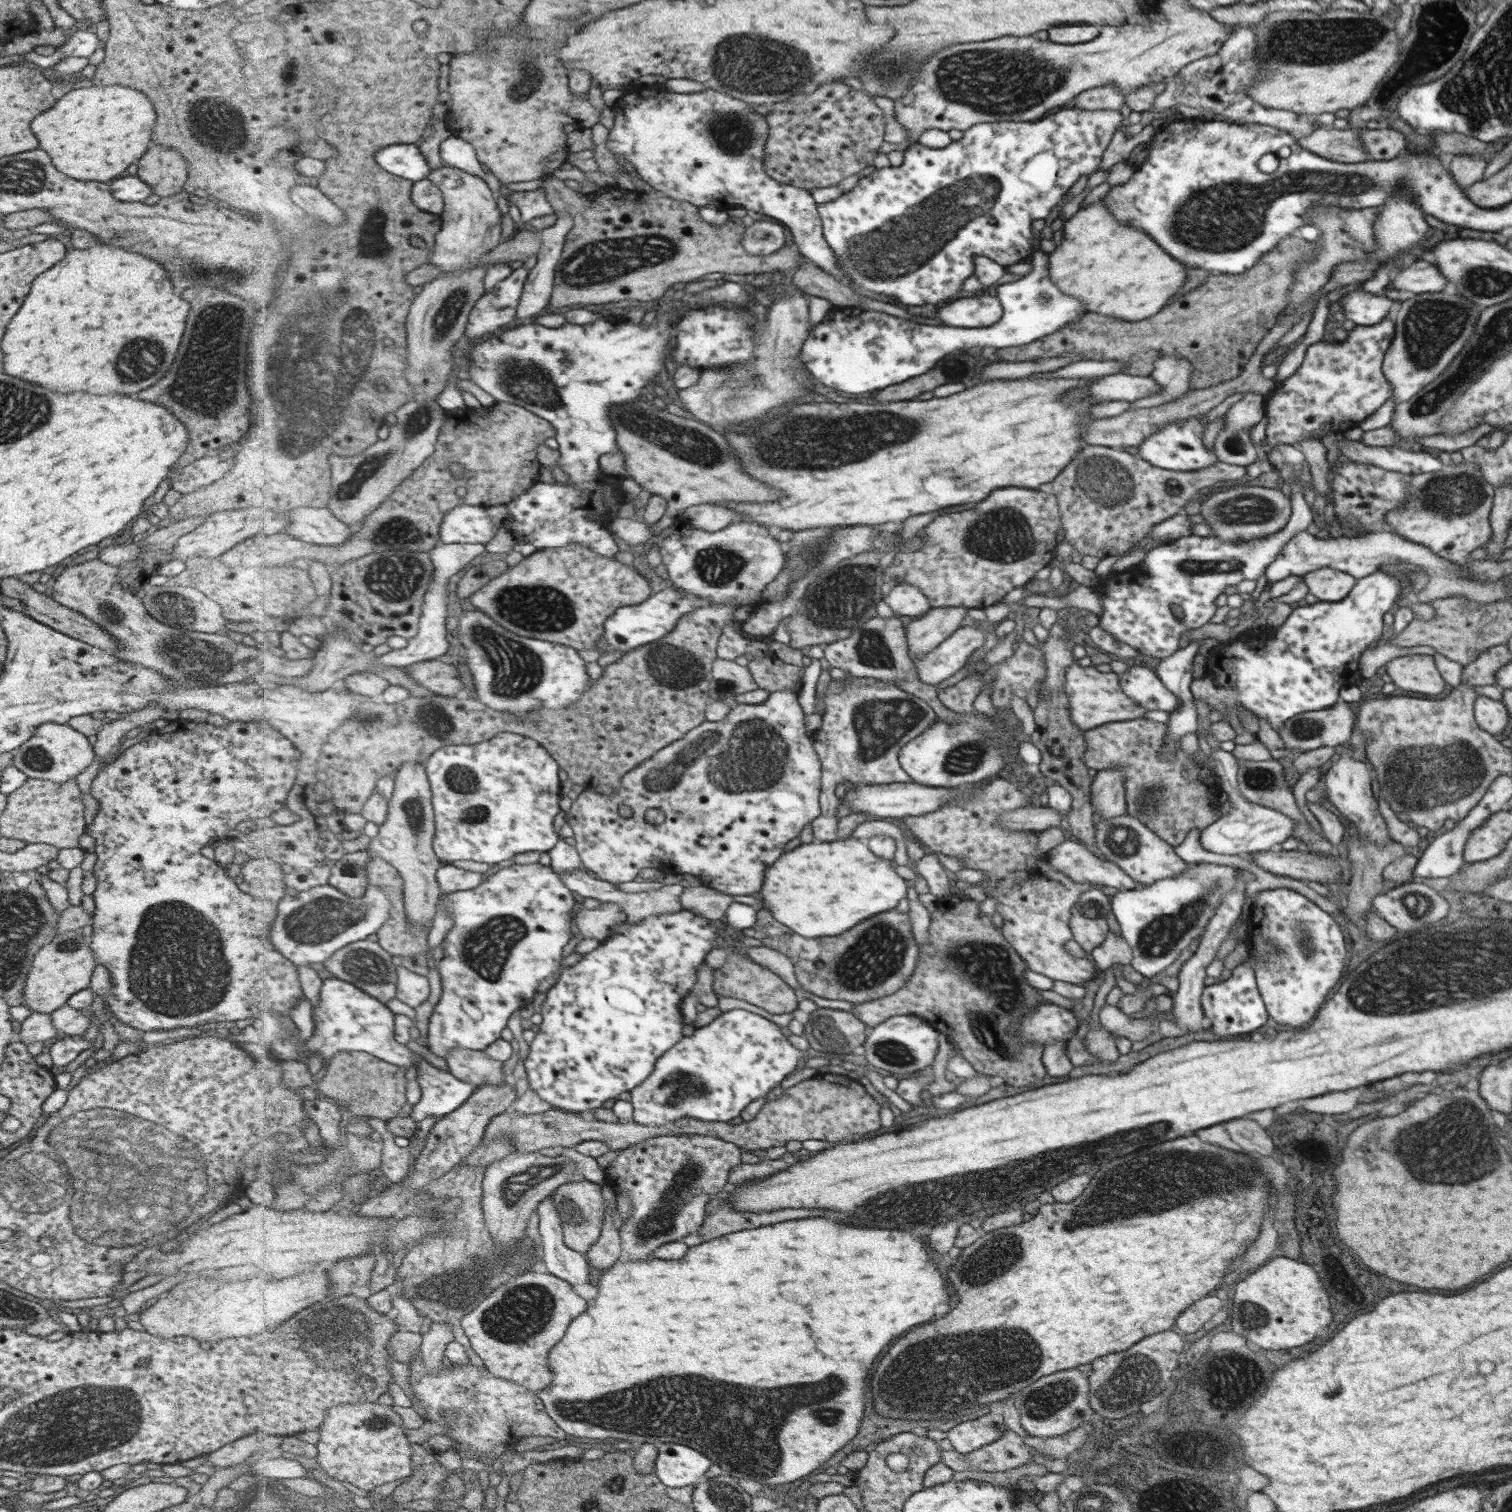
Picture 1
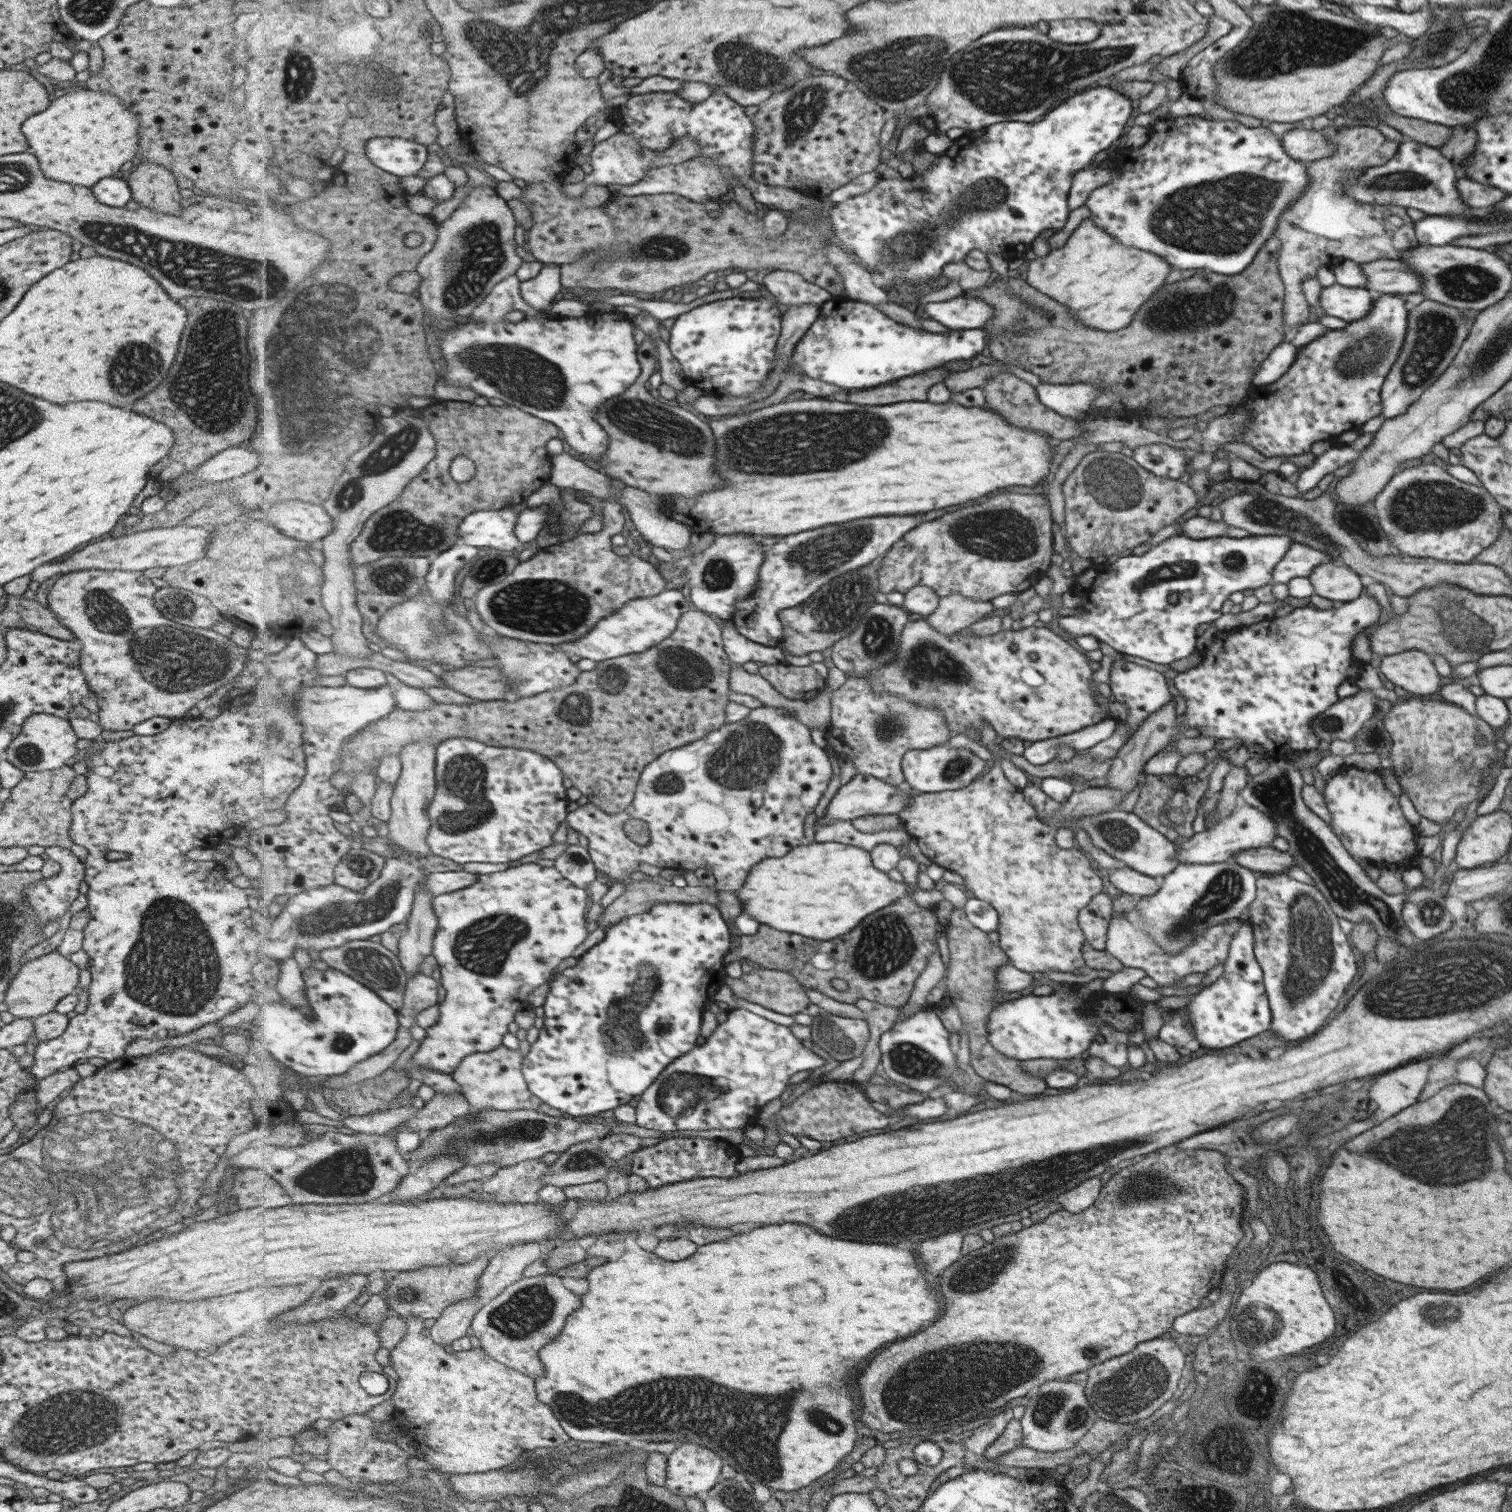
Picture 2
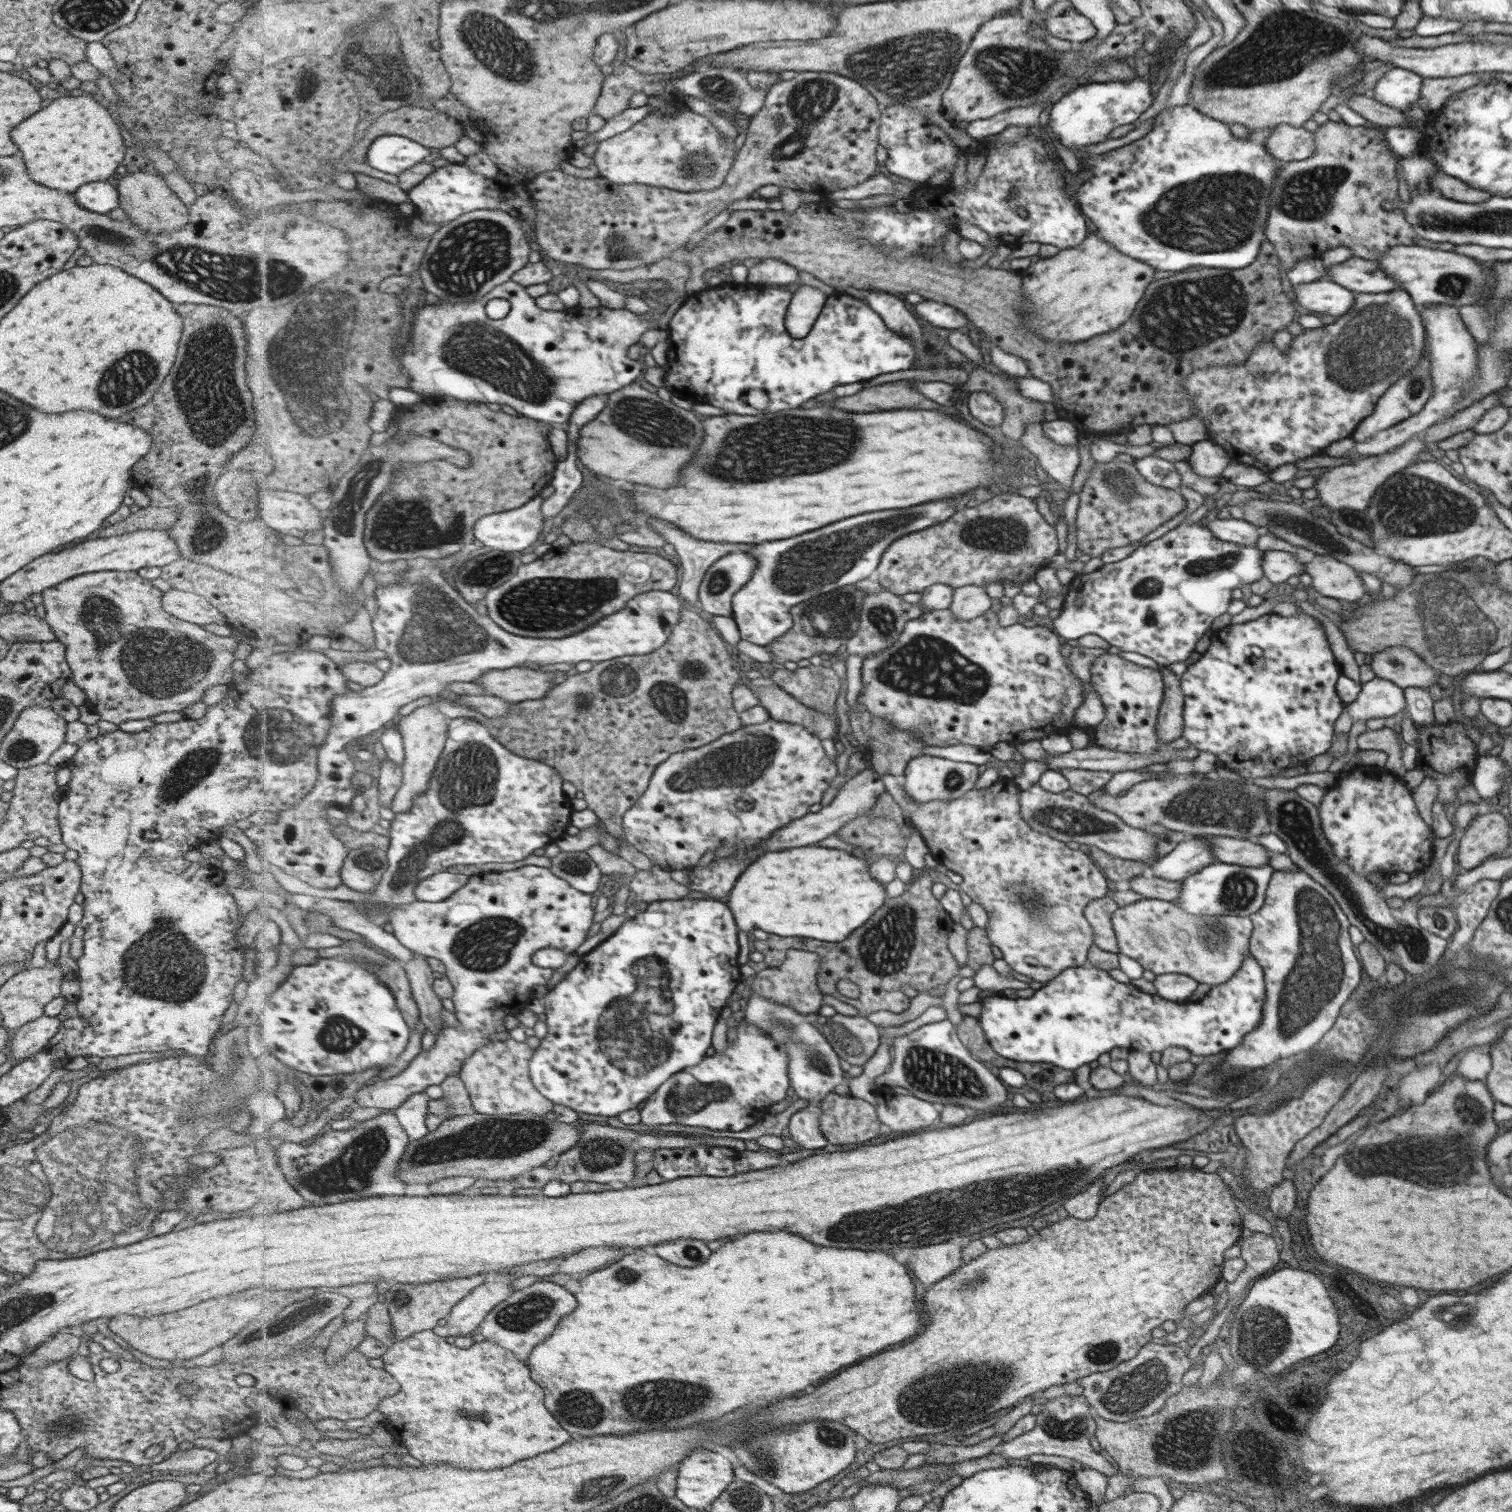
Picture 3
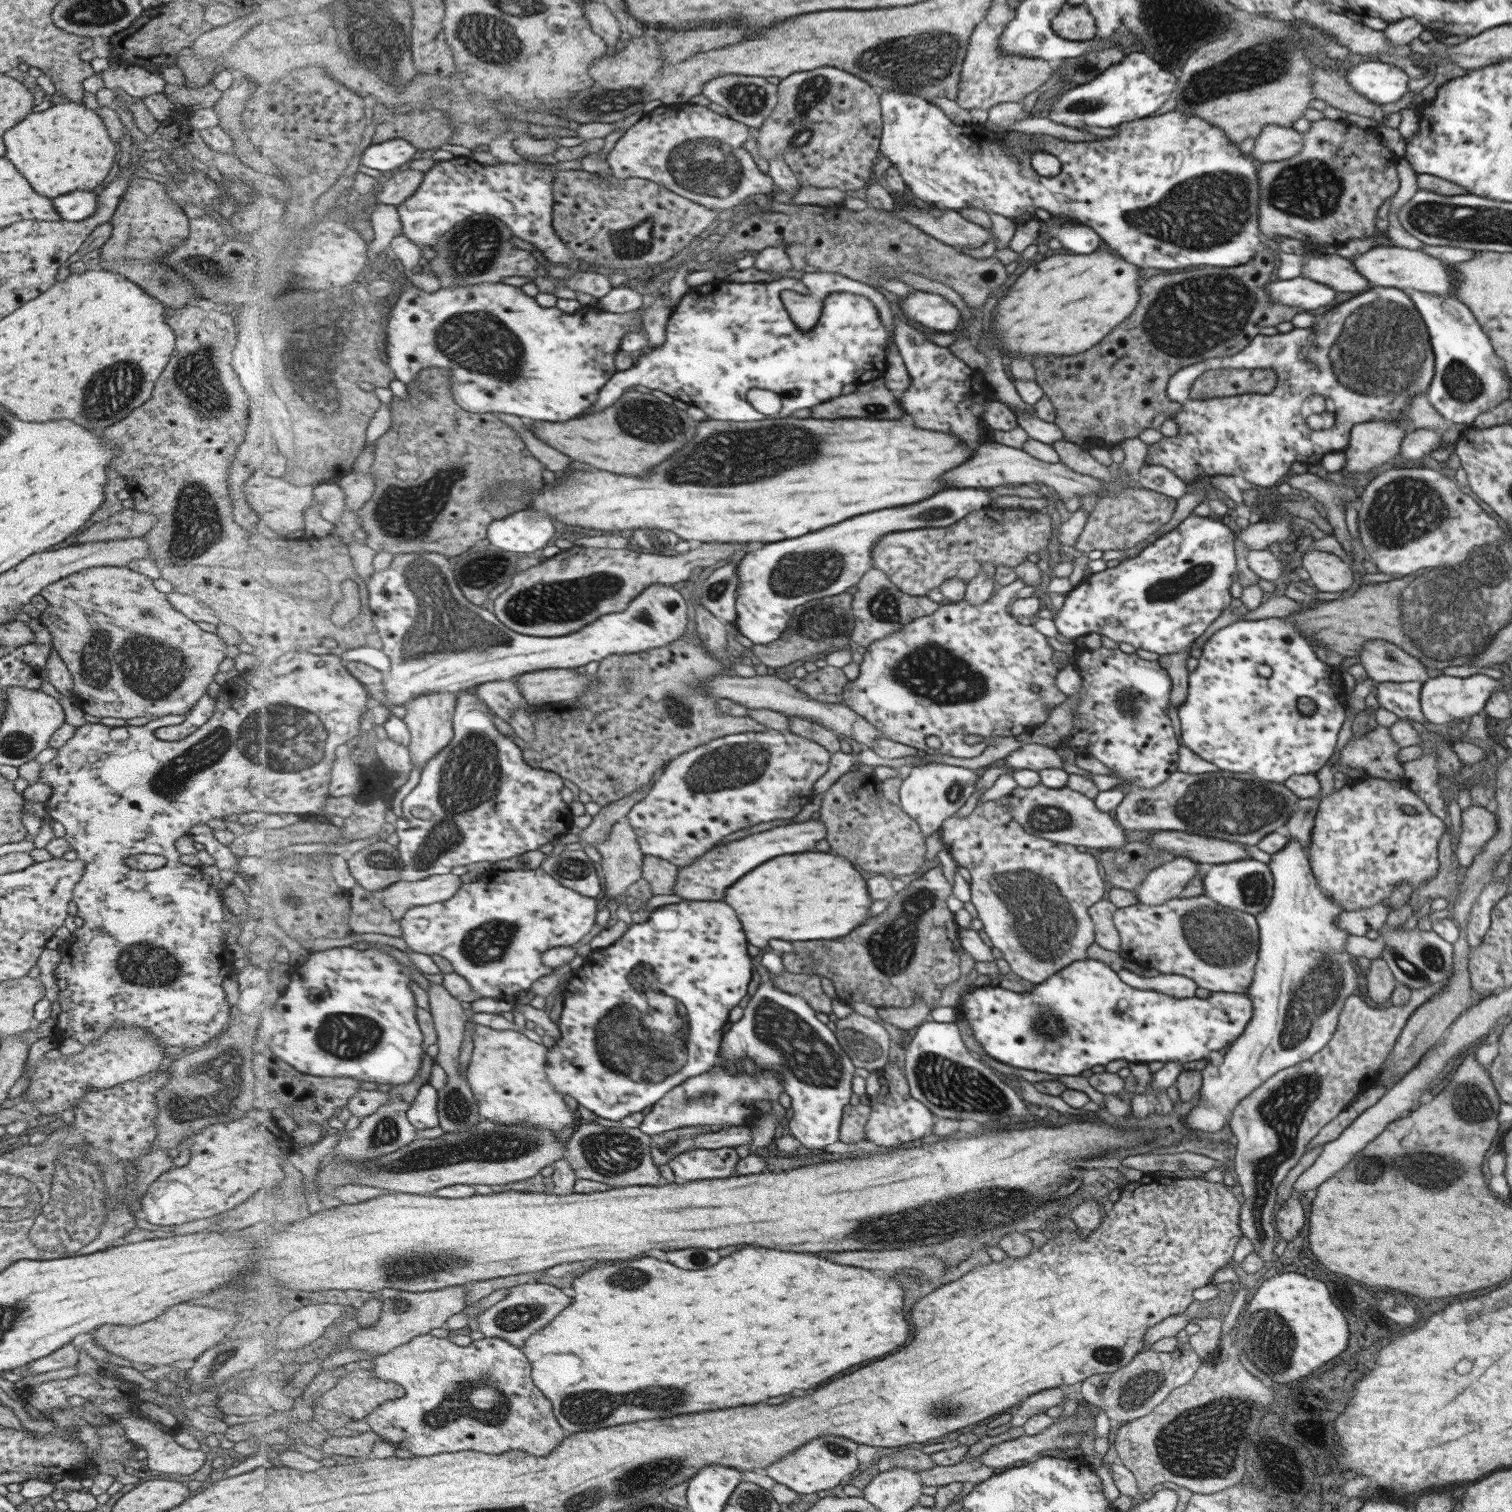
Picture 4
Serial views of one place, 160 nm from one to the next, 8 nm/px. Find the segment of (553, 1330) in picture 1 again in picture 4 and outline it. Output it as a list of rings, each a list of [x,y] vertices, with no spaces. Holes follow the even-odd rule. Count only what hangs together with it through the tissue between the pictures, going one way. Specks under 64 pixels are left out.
[[[538,1282],[526,1283],[511,1289],[505,1299],[482,1313],[479,1316],[479,1330],[488,1338],[509,1340],[512,1344],[523,1349],[535,1332],[546,1328],[572,1302],[574,1302],[572,1296],[568,1296],[558,1286]]]

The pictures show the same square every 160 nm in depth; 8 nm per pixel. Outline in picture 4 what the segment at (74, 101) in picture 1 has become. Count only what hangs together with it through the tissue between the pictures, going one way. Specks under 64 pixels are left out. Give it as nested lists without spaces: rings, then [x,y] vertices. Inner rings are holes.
[[[61,103],[44,112],[26,116],[20,124],[16,124],[16,128],[10,128],[4,134],[4,144],[6,158],[16,166],[16,170],[38,194],[52,199],[76,190],[93,190],[110,174],[116,160],[116,144],[110,139],[102,118],[82,103]]]

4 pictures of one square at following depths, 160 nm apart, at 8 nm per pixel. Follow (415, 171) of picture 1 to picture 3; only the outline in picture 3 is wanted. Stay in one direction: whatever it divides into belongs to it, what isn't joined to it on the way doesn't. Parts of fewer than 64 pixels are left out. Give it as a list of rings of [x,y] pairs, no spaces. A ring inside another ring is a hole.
[[[404,136],[377,138],[369,150],[368,163],[378,170],[399,175],[417,164],[428,162],[436,152]]]

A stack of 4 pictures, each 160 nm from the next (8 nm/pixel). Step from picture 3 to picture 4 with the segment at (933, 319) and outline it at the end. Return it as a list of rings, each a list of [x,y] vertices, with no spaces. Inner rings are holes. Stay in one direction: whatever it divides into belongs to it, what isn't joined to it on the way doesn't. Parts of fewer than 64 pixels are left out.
[[[913,289],[907,297],[899,298],[899,304],[909,318],[940,333],[954,330],[960,322],[958,308],[938,294]]]

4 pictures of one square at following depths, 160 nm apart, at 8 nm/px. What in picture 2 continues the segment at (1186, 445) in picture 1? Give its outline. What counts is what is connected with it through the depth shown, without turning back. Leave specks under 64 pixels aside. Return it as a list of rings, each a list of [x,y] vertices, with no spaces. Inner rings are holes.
[[[1164,443],[1136,447],[1135,459],[1148,472],[1164,478],[1180,479],[1192,459],[1186,459],[1182,450]]]

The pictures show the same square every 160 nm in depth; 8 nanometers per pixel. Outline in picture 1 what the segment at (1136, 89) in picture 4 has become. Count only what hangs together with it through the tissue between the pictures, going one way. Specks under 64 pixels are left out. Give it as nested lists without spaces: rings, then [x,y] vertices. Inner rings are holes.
[[[1068,108],[1056,112],[1056,115],[1048,116],[1047,119],[1026,122],[991,122],[977,124],[964,131],[964,136],[958,142],[952,141],[949,146],[942,149],[926,148],[921,143],[908,146],[906,151],[907,159],[902,166],[884,167],[876,169],[872,174],[864,177],[860,184],[851,190],[848,194],[842,196],[834,202],[820,205],[820,216],[825,222],[825,233],[828,242],[835,248],[839,254],[841,264],[844,264],[844,270],[853,278],[854,287],[864,291],[888,294],[896,296],[906,304],[912,306],[924,306],[924,304],[940,304],[948,298],[952,298],[958,290],[961,290],[962,282],[969,276],[975,274],[974,258],[978,256],[987,256],[1001,264],[1009,267],[1022,261],[1028,256],[1032,256],[1032,222],[1048,218],[1050,212],[1062,202],[1066,192],[1078,182],[1080,176],[1096,172],[1104,150],[1110,145],[1110,140],[1114,133],[1122,126],[1122,114],[1118,110],[1078,110],[1078,108]]]

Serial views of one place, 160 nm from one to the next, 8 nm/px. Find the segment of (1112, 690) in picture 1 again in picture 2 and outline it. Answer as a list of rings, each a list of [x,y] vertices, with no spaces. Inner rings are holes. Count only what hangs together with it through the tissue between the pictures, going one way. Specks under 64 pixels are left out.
[[[916,617],[904,632],[896,658],[891,664],[875,668],[866,678],[878,693],[900,695],[920,706],[937,708],[952,736],[969,728],[980,732],[986,722],[1004,739],[1019,738],[1035,743],[1070,734],[1110,718],[1109,702],[1099,693],[1092,675],[1086,658],[1045,627],[1004,630],[990,636],[970,636],[968,627],[958,634],[946,636],[932,628],[927,619]]]

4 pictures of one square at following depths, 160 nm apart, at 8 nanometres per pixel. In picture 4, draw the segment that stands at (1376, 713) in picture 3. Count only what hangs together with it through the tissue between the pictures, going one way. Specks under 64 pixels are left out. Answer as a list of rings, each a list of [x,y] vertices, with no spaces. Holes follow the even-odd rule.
[[[1422,681],[1379,683],[1375,695],[1378,708],[1390,710],[1400,719],[1424,724],[1427,718],[1420,702],[1422,684]]]

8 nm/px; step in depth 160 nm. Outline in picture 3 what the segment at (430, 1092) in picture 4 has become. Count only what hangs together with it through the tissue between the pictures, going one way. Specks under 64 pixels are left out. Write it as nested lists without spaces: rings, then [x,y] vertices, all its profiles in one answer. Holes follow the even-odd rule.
[[[419,1093],[411,1097],[407,1104],[396,1110],[398,1117],[410,1133],[411,1140],[420,1140],[428,1136],[431,1131],[428,1129],[428,1114],[430,1114],[430,1102],[428,1094]]]

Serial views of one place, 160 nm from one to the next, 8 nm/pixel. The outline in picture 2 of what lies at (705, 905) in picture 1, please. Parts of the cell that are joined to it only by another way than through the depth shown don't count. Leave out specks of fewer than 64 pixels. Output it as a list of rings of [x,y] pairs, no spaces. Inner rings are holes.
[[[652,880],[628,881],[627,891],[598,918],[595,927],[610,928],[628,917],[648,912],[658,902],[692,902],[718,905],[716,888],[708,886],[676,887]]]

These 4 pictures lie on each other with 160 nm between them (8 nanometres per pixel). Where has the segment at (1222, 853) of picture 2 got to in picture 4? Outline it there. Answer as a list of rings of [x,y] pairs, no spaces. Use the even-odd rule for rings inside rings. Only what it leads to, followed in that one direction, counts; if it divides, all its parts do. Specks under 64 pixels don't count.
[[[1176,856],[1170,862],[1165,862],[1147,874],[1134,890],[1137,902],[1148,906],[1164,904],[1165,900],[1180,896],[1196,873],[1202,871],[1206,874],[1212,867],[1213,865]]]

